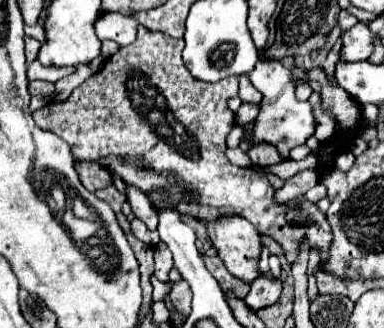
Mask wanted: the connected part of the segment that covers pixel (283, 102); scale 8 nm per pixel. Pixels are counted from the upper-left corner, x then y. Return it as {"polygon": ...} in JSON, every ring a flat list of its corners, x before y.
{"polygon":[[259,60,257,66,253,68,253,72,247,74,251,84,263,94,263,100,259,102,259,114,257,118,251,122,251,132,249,138,245,136,239,144,239,148,243,152,249,152,249,148,257,146,257,144,271,144,277,148,277,152,281,152,281,158,289,158,289,152,295,146,301,146,307,142,307,138,311,138,315,134,315,116,313,116,313,108,309,102,301,102,295,98,295,76,291,72,291,68,283,66,277,60]]}

